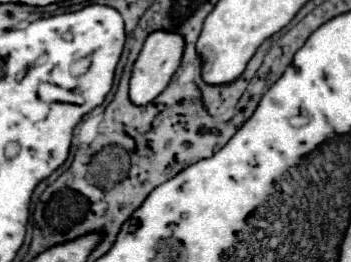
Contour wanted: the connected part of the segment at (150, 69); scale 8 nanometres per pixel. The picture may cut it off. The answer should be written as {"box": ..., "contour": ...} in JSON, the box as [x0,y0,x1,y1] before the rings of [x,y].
{"box":[129,32,185,106],"contour":[[[153,32],[145,40],[143,50],[139,52],[139,58],[133,64],[133,72],[129,80],[129,98],[135,106],[149,104],[153,98],[157,98],[167,88],[171,76],[181,64],[183,48],[185,48],[185,40],[181,40],[181,36],[173,36],[171,32]]]}

